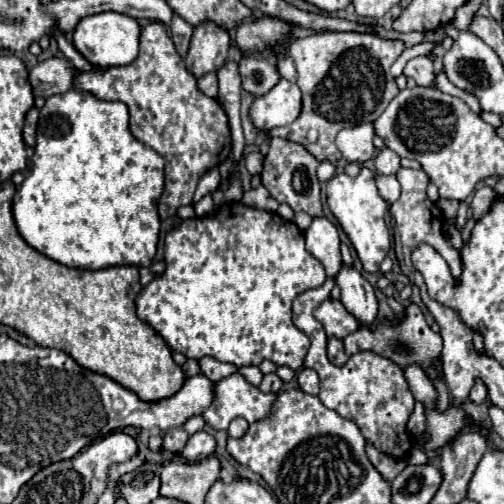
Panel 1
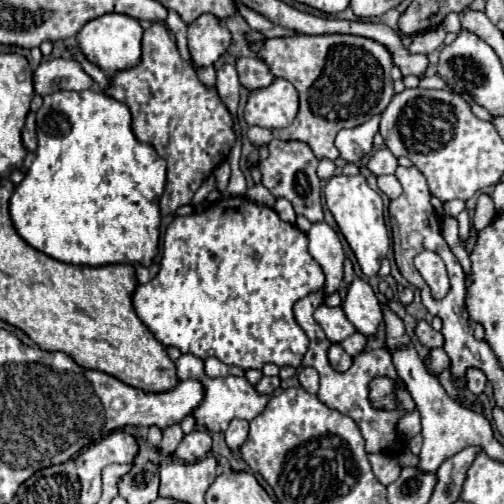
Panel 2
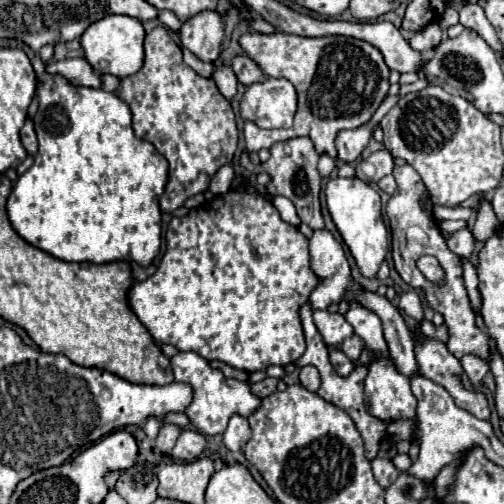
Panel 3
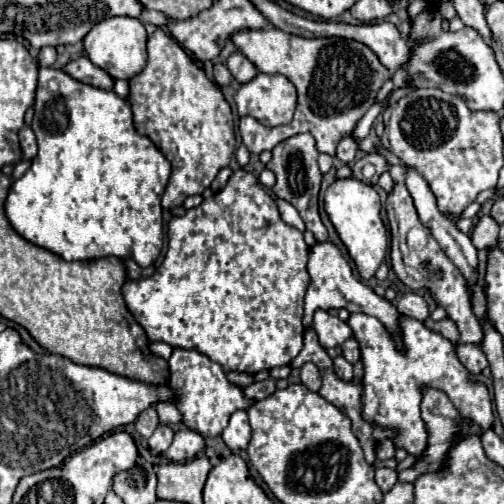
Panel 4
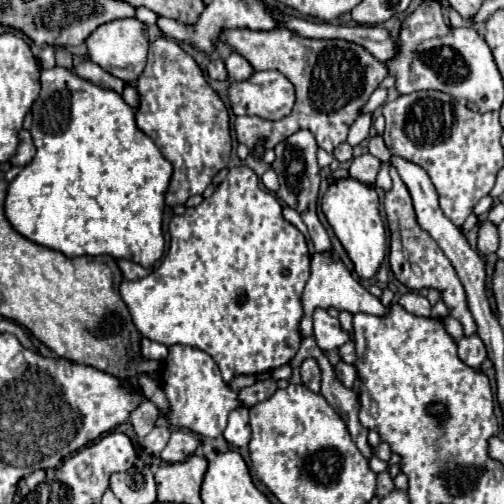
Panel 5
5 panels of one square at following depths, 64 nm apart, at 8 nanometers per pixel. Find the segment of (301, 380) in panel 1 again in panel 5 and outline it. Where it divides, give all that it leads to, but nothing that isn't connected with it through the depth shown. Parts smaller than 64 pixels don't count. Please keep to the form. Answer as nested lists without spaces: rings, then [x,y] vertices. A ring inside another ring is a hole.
[[[306,358],[302,362],[300,374],[302,374],[302,382],[306,388],[310,388],[312,392],[320,392],[320,366],[314,358]]]

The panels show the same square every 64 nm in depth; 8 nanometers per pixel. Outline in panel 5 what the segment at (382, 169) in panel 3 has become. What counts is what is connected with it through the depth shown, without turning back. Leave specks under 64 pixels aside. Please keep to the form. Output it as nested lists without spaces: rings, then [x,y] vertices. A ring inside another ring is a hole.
[[[362,154],[358,158],[352,158],[350,168],[348,168],[348,174],[350,174],[350,178],[360,180],[364,184],[374,184],[376,174],[378,174],[378,168],[380,168],[380,160],[376,156]]]

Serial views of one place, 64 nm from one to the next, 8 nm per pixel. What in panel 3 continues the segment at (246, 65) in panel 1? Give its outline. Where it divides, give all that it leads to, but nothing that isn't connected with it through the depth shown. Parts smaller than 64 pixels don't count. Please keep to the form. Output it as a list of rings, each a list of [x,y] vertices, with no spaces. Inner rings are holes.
[[[244,54],[232,58],[232,70],[234,70],[238,82],[242,82],[244,86],[250,86],[254,82],[262,82],[266,78],[264,72],[258,68],[258,64]]]

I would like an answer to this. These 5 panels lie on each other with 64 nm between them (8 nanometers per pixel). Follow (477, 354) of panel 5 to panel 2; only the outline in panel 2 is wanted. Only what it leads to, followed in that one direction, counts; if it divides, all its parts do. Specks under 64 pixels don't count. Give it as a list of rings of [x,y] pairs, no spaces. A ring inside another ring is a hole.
[[[468,368],[468,372],[466,372],[466,376],[468,376],[468,390],[472,392],[472,394],[482,394],[484,392],[484,386],[486,386],[486,376],[484,376],[484,372],[480,372],[478,368]]]

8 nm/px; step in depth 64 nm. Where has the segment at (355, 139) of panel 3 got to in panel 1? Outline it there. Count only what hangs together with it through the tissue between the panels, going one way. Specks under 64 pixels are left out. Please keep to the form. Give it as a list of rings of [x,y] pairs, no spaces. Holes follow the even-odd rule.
[[[374,122],[340,130],[336,136],[336,146],[342,152],[342,158],[356,164],[364,164],[366,160],[370,160],[374,156],[374,134]]]

